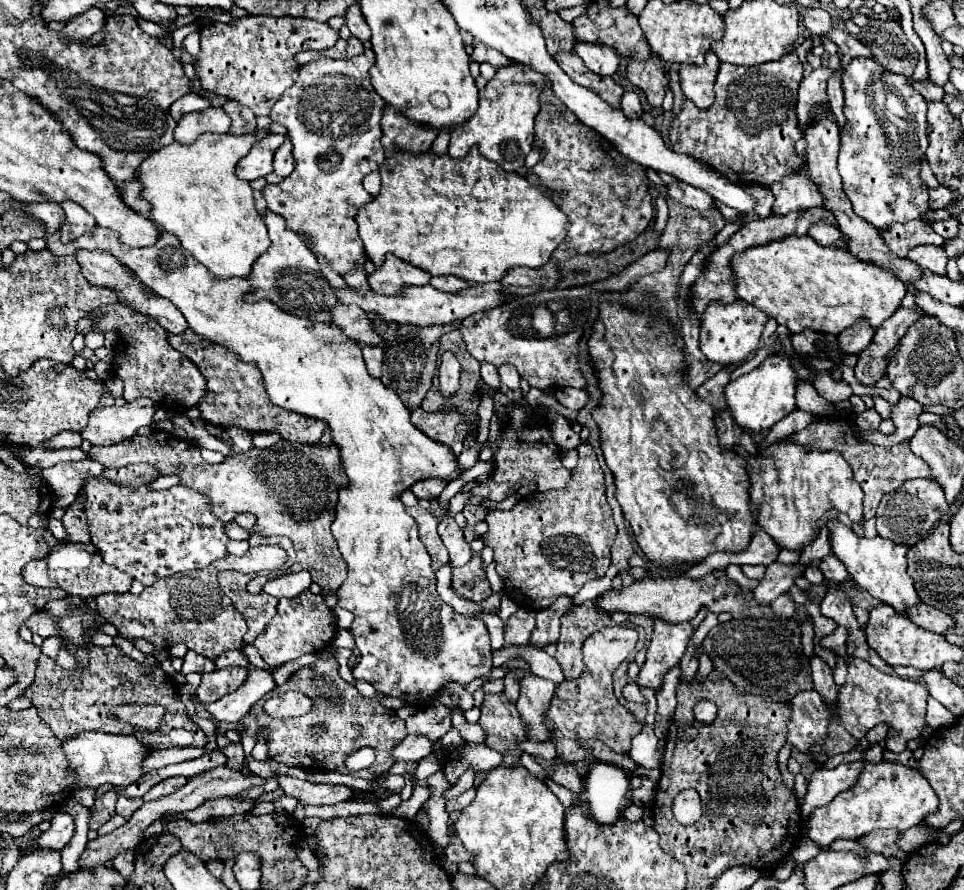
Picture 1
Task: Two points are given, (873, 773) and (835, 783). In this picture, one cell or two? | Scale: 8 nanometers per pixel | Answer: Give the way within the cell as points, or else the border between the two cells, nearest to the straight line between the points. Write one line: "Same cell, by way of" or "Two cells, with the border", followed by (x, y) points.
Two cells, with the border (805, 818), (809, 817), (809, 814), (815, 808), (827, 806), (841, 792), (852, 788), (857, 783), (858, 775), (861, 774), (864, 763)

